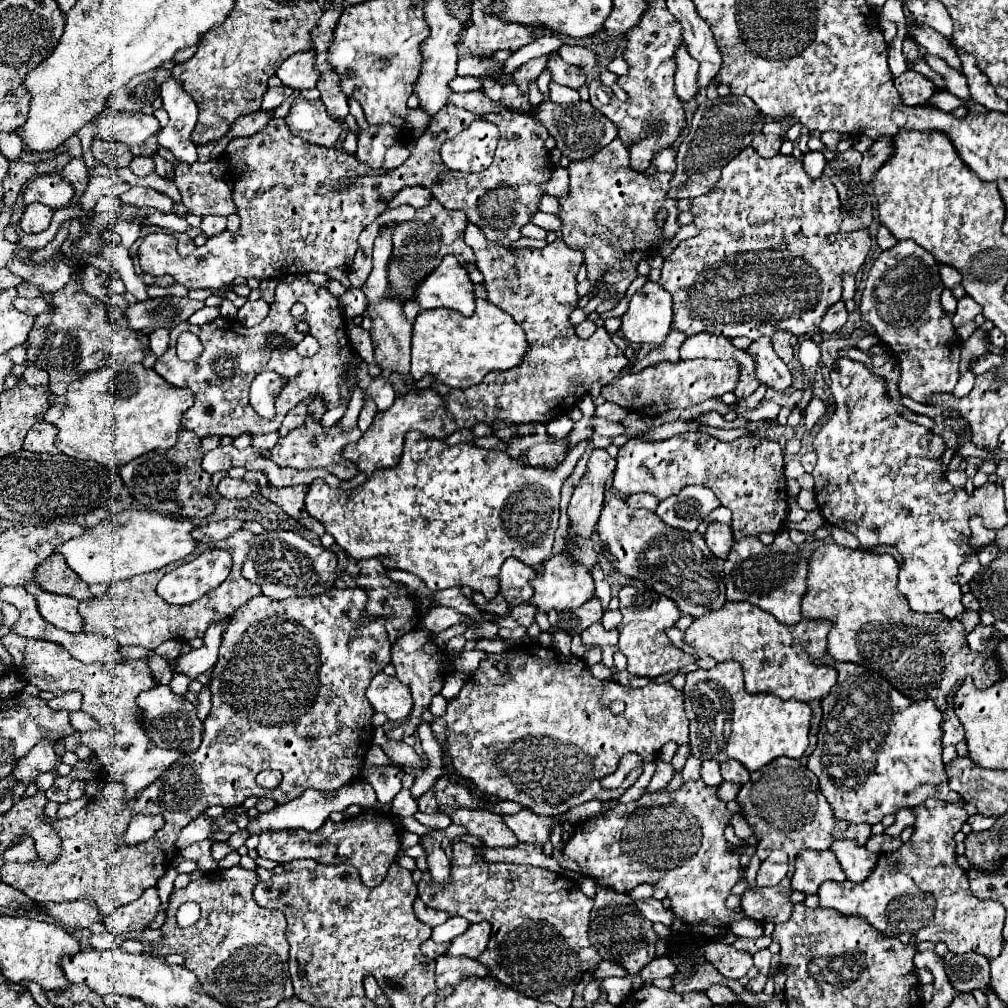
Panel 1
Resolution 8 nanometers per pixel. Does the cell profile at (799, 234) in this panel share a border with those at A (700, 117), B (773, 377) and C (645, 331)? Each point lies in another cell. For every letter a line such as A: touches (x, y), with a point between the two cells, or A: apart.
A: touches (721, 172)
B: touches (760, 337)
C: touches (671, 301)

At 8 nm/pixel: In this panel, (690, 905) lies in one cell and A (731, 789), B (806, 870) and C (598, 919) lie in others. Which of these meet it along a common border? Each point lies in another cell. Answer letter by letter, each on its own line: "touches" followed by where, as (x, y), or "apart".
A: touches (719, 796)
B: apart
C: touches (612, 889)

